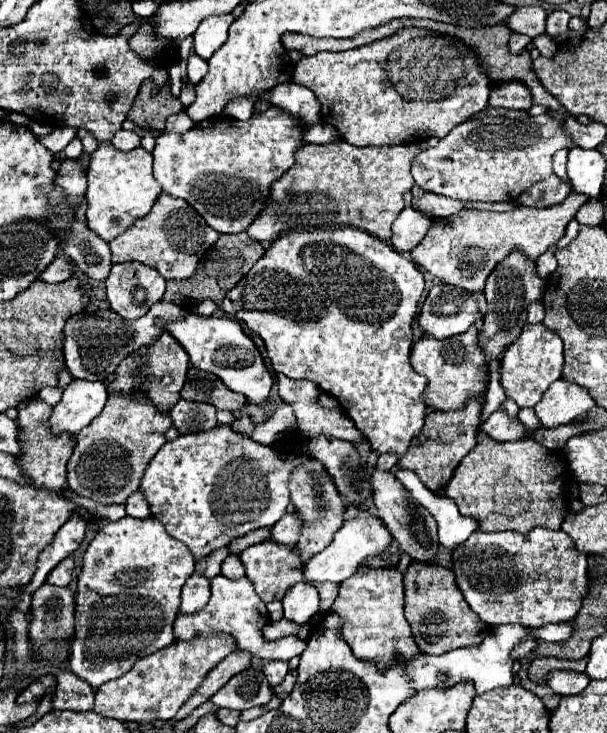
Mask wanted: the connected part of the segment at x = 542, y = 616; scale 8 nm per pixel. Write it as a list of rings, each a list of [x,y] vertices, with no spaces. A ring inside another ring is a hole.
[[[532,528],[528,534],[476,532],[474,546],[456,546],[452,552],[452,570],[456,584],[468,606],[490,626],[522,624],[540,628],[572,620],[582,598],[588,594],[586,556],[574,550],[574,542],[562,530]],[[490,538],[490,544],[486,540]]]

